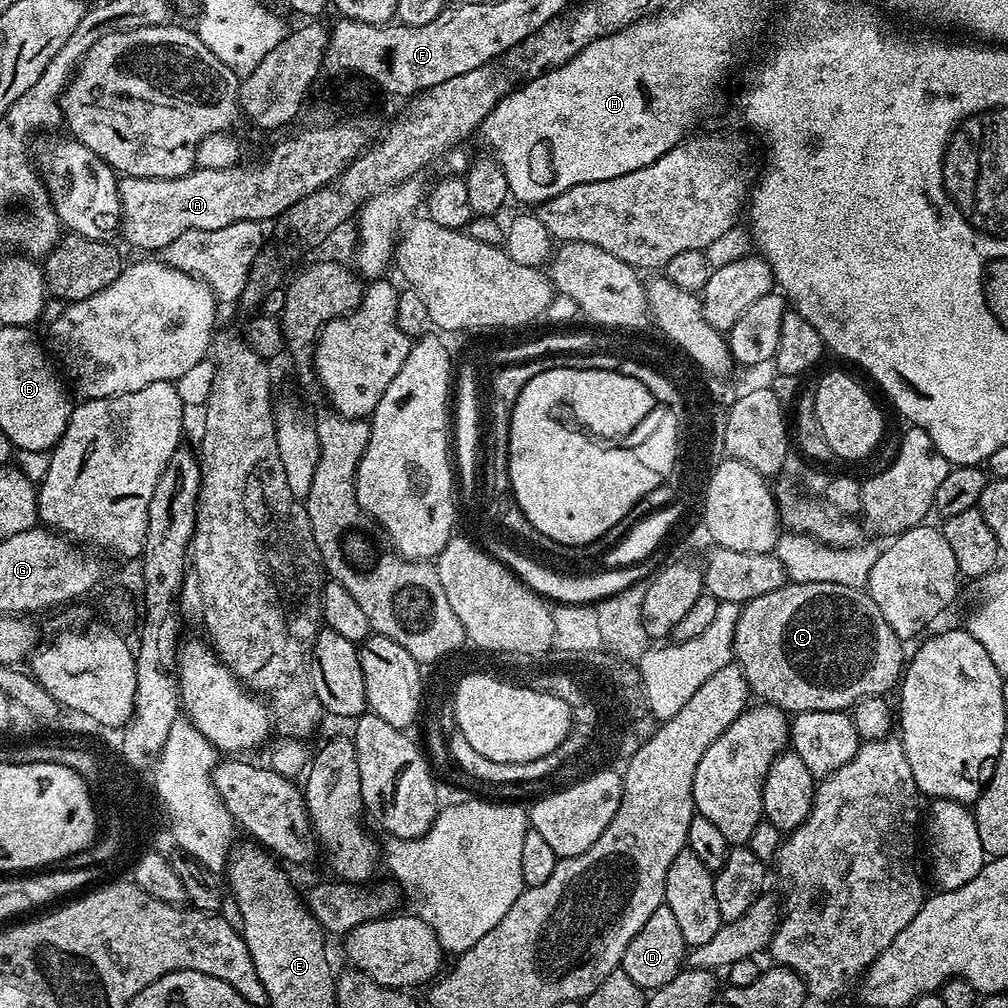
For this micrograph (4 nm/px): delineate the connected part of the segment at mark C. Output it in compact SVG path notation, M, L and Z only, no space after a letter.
M785 582L781 588L770 594L762 594L762 598L754 598L743 605L738 618L738 626L734 626L734 646L732 655L735 663L740 665L742 674L748 683L749 693L767 704L773 704L783 712L795 714L798 712L817 712L818 710L830 710L842 712L851 709L862 698L871 696L887 697L888 691L895 689L902 679L902 673L906 667L905 645L896 637L894 630L890 630L890 622L882 618L882 610L874 602L874 598L868 596L867 591L851 589L848 586L835 585L834 582L802 582L801 584Z

